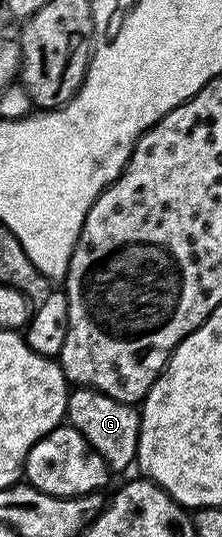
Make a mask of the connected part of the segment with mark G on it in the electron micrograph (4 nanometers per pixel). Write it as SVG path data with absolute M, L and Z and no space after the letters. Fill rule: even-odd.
M73 387L68 393L67 423L107 462L109 469L133 467L140 437L140 410L135 404L118 402L93 388Z

